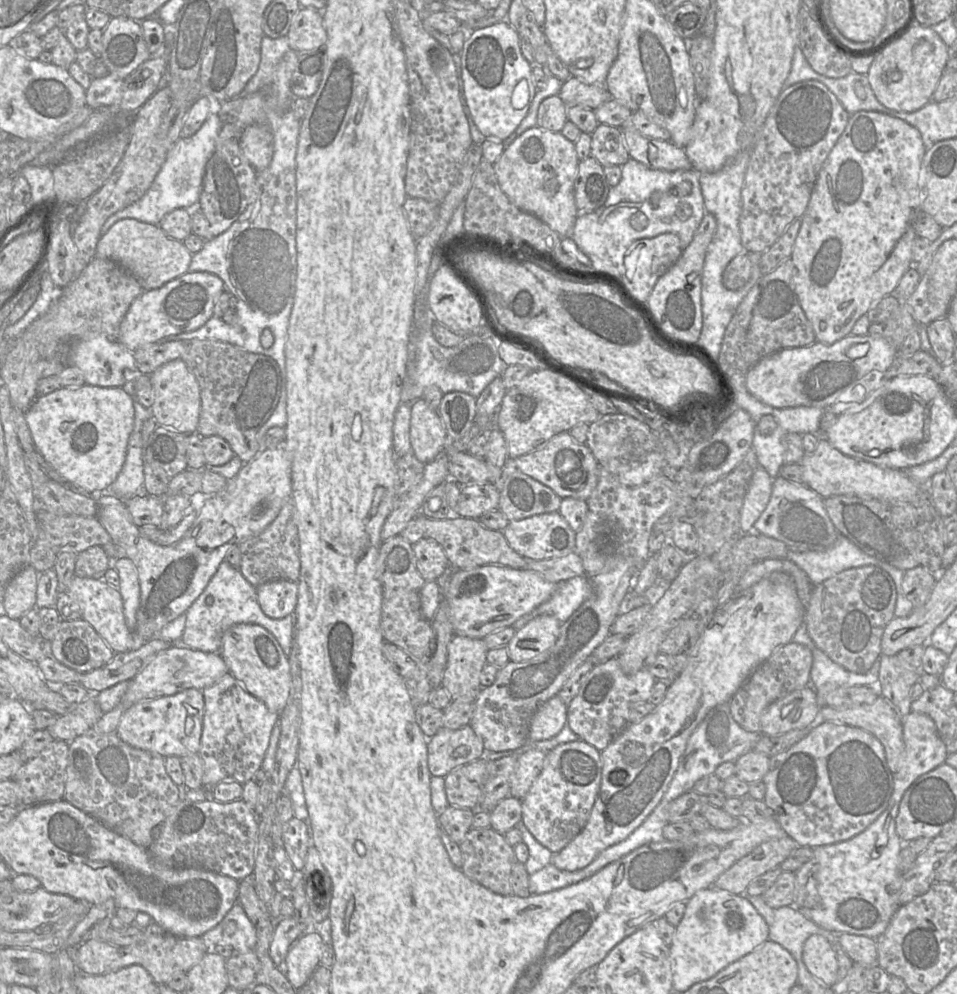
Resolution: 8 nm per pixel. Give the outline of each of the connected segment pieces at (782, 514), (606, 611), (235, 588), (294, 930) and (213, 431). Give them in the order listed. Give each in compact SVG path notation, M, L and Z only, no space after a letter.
M777 476L773 478L770 500L765 510L754 523L754 528L760 534L785 543L790 549L785 558L801 568L813 585L820 584L828 578L850 568L867 565L882 568L892 577L896 586L895 617L909 616L913 612L914 607L902 590L904 571L866 554L846 536L840 534L830 520L823 500L822 496L803 483L794 483Z
M630 557L622 558L614 570L591 577L593 595L561 624L554 646L530 660L509 661L498 670L494 683L481 689L469 725L482 740L485 752L515 750L528 742L532 716L541 704L558 694L575 670L610 635L621 604L633 590L636 579L637 568Z
M223 561L201 595L191 604L186 613L186 625L179 644L193 650L219 653L222 636L236 624L258 624L267 629L289 656L295 637L296 617L294 614L282 619L273 619L261 610L256 588L241 574L239 569Z
M294 917L279 918L275 921L269 955L277 967L283 966L289 949L305 931L306 926L300 924Z
M192 339L188 341L188 349L186 352L182 355L181 359L184 361L184 363L187 365L188 369L195 375L199 388L200 388L200 398L201 398L201 408L200 408L200 414L199 414L199 421L196 429L196 433L201 436L220 436L224 438L231 446L234 454L238 456L243 463L247 463L251 461L253 458L257 456L257 454L262 450L262 442L259 442L256 439L256 434L259 431L259 429L263 426L263 424L270 418L270 416L273 414L280 395L281 395L281 389L282 389L282 375L280 368L277 364L277 362L264 354L259 353L252 353L245 351L244 349L235 346L233 344L230 344L228 342L222 342L218 340L211 340L211 339Z

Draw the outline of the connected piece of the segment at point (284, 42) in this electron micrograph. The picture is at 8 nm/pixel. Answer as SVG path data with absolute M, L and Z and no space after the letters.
M264 35L261 41L261 58L258 70L247 82L242 94L257 92L270 83L276 65L290 49L288 36L273 39Z

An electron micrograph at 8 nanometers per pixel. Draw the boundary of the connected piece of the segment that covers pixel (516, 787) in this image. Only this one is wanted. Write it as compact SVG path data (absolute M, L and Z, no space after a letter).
M530 749L518 756L510 776L510 796L522 800L542 771L546 753Z

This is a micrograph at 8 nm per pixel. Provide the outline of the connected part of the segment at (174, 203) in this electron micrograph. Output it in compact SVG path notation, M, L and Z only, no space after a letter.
M210 113L201 128L188 138L179 138L169 149L165 162L146 193L136 202L112 214L101 228L101 236L117 221L125 218L159 225L163 217L175 209L199 208L205 167L214 153L222 126L218 113Z

